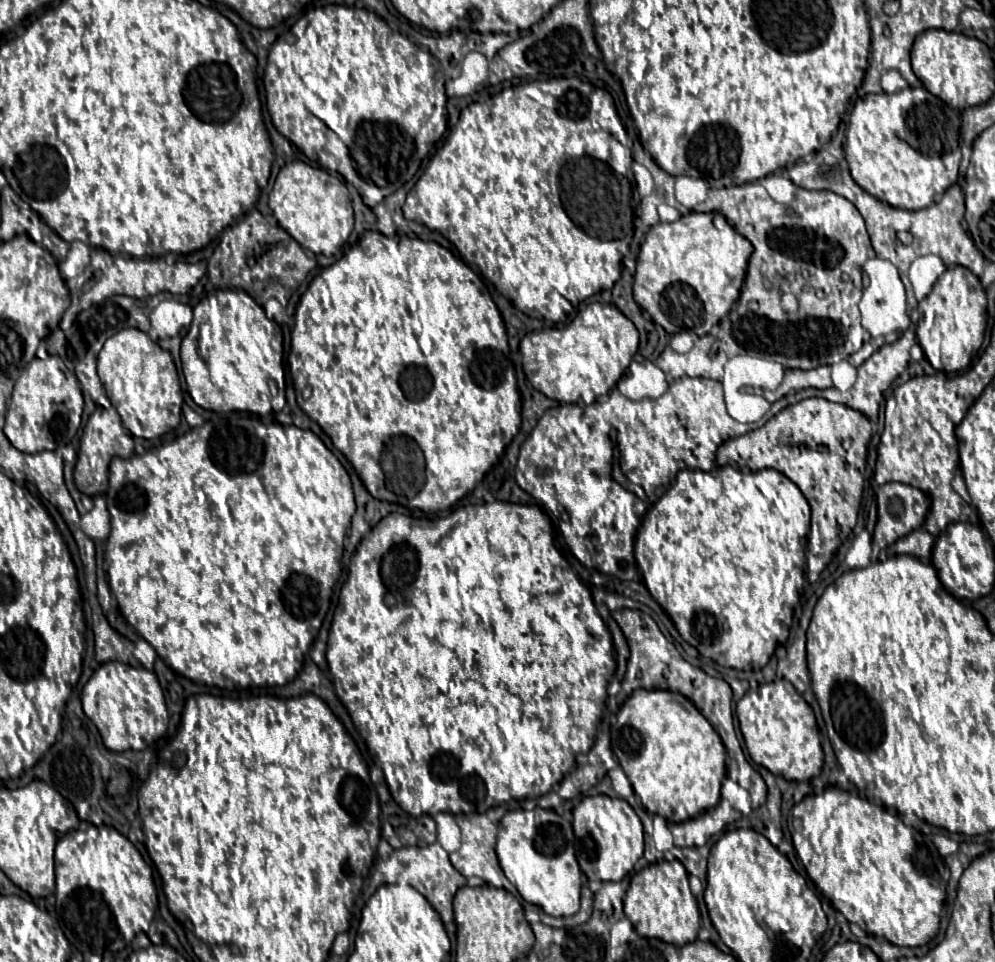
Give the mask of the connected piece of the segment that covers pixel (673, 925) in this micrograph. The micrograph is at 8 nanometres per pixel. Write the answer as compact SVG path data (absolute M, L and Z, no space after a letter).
M678 859L652 863L634 875L624 897L624 913L642 937L656 937L672 945L686 945L698 937L698 903L690 893L688 873Z

